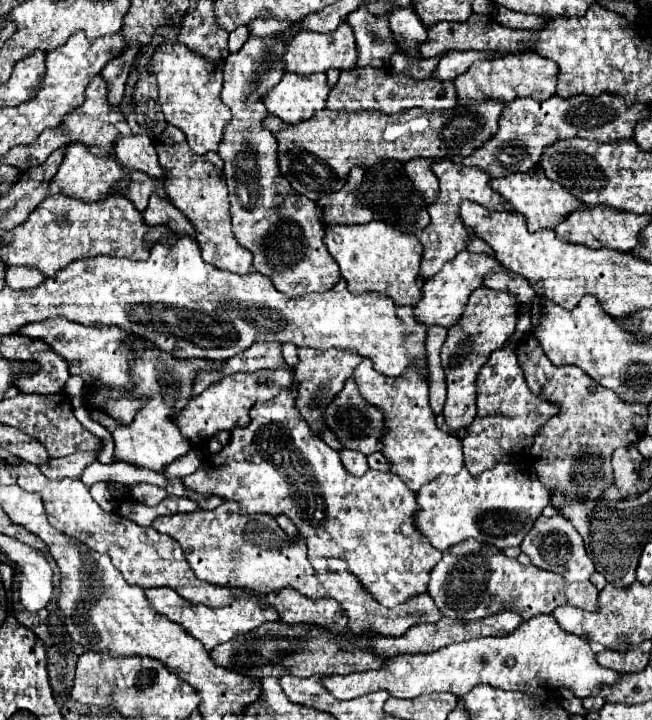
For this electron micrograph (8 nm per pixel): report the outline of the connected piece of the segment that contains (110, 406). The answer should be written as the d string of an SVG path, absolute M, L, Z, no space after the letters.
M122 398L122 400L108 400L104 410L106 410L112 418L120 420L122 424L130 424L130 420L134 418L134 414L138 412L138 408L140 408L142 404L144 404L142 400L126 400L126 398Z

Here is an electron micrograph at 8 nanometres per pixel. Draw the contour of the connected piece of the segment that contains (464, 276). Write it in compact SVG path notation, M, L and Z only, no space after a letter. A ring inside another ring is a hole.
M468 250L460 252L454 260L444 264L444 268L436 276L432 276L430 280L424 282L422 298L414 306L414 314L416 314L414 318L426 326L450 328L462 316L462 310L466 308L468 296L474 292L474 288L482 286L482 280L490 270L500 270L500 268L502 268L502 264L486 254L474 254Z

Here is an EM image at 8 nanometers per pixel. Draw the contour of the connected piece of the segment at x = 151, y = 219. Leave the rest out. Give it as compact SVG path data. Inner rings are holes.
M160 196L150 198L150 204L144 210L144 216L146 216L146 224L150 224L150 226L166 224L166 226L170 226L172 232L186 234L196 240L196 232L194 232L194 226L190 224L190 220L184 218L184 214L178 208L174 208L168 200L164 200Z

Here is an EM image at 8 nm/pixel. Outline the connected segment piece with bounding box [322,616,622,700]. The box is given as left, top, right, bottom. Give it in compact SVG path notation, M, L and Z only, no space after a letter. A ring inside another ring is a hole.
M534 616L532 620L518 626L508 636L490 636L490 638L478 638L468 640L460 644L450 644L446 648L440 648L430 654L398 654L384 662L382 668L370 670L370 672L354 672L348 676L324 676L324 688L338 700L352 700L370 692L386 690L394 698L416 698L420 694L432 694L432 692L452 692L456 696L468 694L478 684L490 684L500 690L518 690L526 694L542 694L542 690L558 690L560 686L570 688L578 698L586 698L592 694L598 694L602 684L614 684L622 674L608 670L596 662L596 654L592 652L590 644L582 638L564 632L554 616Z

